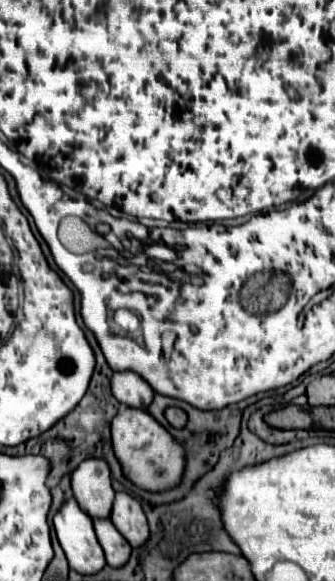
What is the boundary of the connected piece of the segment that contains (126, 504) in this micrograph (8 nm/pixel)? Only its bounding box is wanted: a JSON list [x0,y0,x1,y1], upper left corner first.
[111,492,149,548]

